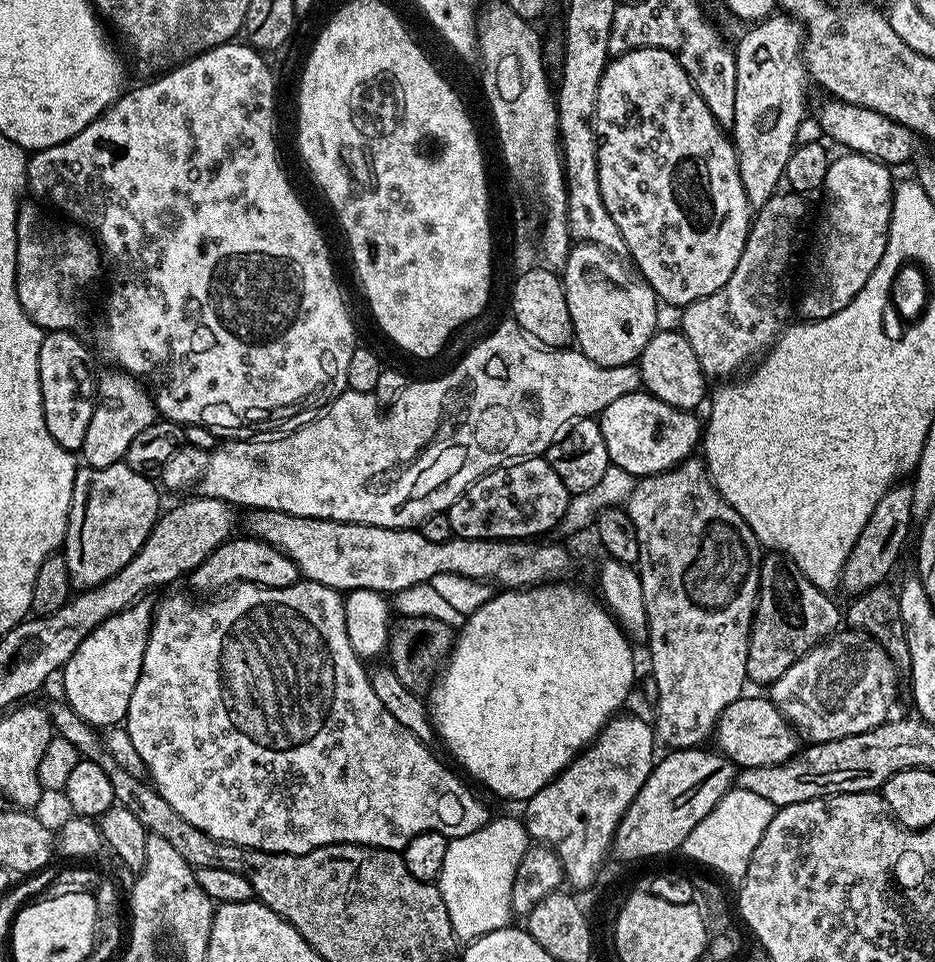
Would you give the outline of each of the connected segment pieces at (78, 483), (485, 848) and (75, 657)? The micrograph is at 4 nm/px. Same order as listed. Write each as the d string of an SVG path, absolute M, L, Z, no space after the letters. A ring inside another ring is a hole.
M123 462L101 468L84 466L77 471L68 511L68 529L62 545L62 555L73 589L97 588L98 585L105 584L111 576L118 574L118 570L122 570L132 561L134 554L138 554L138 550L146 542L150 530L162 515L159 491L161 492L161 489L149 477L130 470L130 466Z
M512 816L489 819L474 834L449 839L438 887L442 902L446 902L446 914L450 914L450 926L461 941L471 942L482 934L509 927L513 919L510 890L518 862L522 862L522 854L526 854L528 847L530 837L523 819L515 820Z
M141 598L128 608L123 608L118 614L108 616L87 636L82 638L78 650L64 663L63 699L86 723L97 730L107 730L113 726L120 726L127 721L130 694L134 694L134 686L138 686L138 674L142 674L142 658L146 654L148 634L152 631L152 617L154 615L153 601Z

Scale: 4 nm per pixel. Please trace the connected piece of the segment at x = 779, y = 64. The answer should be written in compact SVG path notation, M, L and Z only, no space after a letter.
M773 14L759 22L735 45L737 66L737 89L735 91L734 122L730 129L731 139L736 146L738 170L742 186L746 190L749 209L755 210L766 206L770 198L781 187L784 180L786 162L796 147L795 135L799 123L806 117L804 110L804 83L810 77L805 67L802 49L805 41L805 27L787 14Z

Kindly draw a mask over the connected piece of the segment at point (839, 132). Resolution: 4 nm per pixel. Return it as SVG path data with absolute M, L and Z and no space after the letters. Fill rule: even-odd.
M835 98L826 100L818 112L818 119L823 135L828 140L830 138L836 144L845 144L843 147L847 151L861 152L862 155L870 156L889 166L904 164L909 159L910 162L915 157L914 150L918 138L911 128L861 105L848 104Z

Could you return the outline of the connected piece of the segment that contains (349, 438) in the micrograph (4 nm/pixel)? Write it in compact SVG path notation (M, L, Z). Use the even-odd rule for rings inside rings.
M505 319L505 324L500 324L485 340L480 340L460 361L456 368L449 370L445 376L437 380L420 380L409 383L406 390L387 409L383 416L381 405L377 404L376 397L371 392L344 391L337 400L332 401L316 419L304 424L294 432L277 435L275 438L248 438L252 440L236 440L240 438L228 438L225 442L217 443L211 449L206 466L206 474L202 474L198 485L201 496L209 496L215 500L224 500L233 506L241 504L244 510L265 508L266 510L278 510L295 516L306 518L318 518L319 520L337 520L347 524L369 524L370 526L382 526L383 528L412 528L418 526L430 514L447 512L448 507L464 493L479 476L491 472L493 468L499 468L509 462L515 462L521 458L538 456L547 453L548 447L555 440L557 432L568 425L571 420L577 420L579 416L595 417L610 402L622 398L622 394L630 394L641 387L640 370L636 364L626 366L614 366L613 368L600 368L590 358L586 358L578 350L549 350L524 335L524 331L516 325L515 320Z

